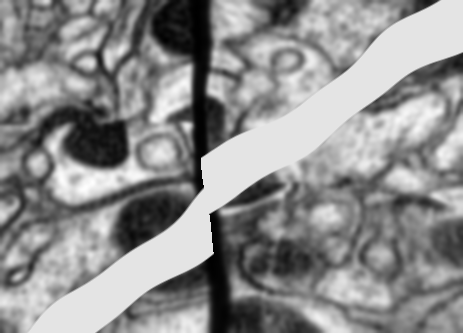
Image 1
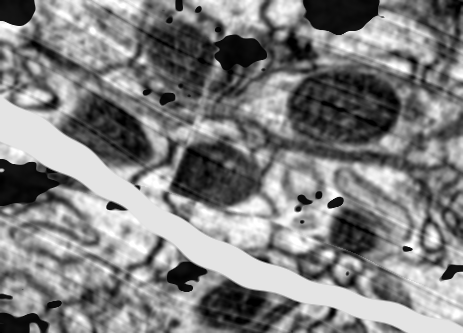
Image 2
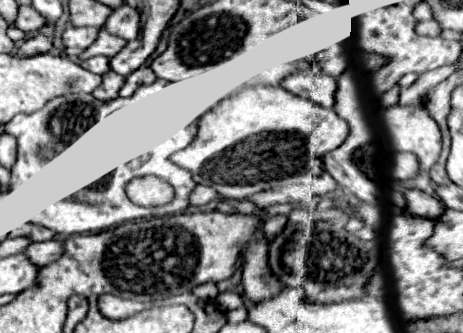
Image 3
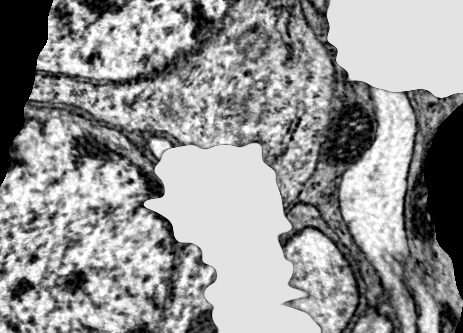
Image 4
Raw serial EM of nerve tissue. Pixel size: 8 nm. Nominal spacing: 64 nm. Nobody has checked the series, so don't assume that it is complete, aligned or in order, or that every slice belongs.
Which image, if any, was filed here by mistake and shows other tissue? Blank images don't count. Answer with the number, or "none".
4

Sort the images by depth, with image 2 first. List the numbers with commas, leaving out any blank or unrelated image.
2, 3, 1

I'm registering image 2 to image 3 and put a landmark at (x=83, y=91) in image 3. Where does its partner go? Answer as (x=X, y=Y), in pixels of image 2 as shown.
(x=374, y=273)

